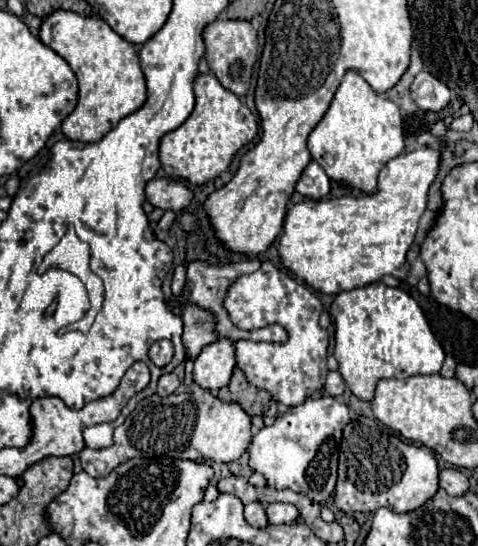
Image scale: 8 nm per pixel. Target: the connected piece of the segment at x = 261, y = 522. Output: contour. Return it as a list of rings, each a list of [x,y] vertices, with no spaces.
[[[251,502],[251,504],[245,506],[243,514],[245,514],[245,520],[247,520],[251,526],[255,526],[255,528],[265,528],[265,526],[267,526],[267,516],[265,516],[263,504]]]

